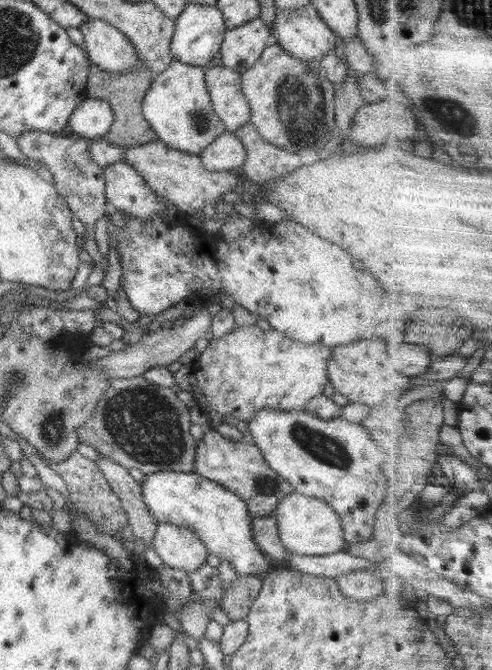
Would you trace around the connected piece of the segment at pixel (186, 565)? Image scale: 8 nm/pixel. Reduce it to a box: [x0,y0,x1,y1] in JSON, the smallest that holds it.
[152,523,210,572]

